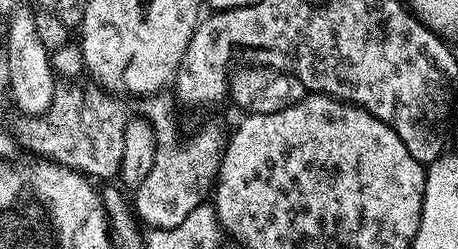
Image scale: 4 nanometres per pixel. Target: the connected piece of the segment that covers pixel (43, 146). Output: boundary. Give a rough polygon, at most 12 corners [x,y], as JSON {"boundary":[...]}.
{"boundary":[[57,83],[23,151],[98,178],[126,156],[130,116],[96,84]]}

